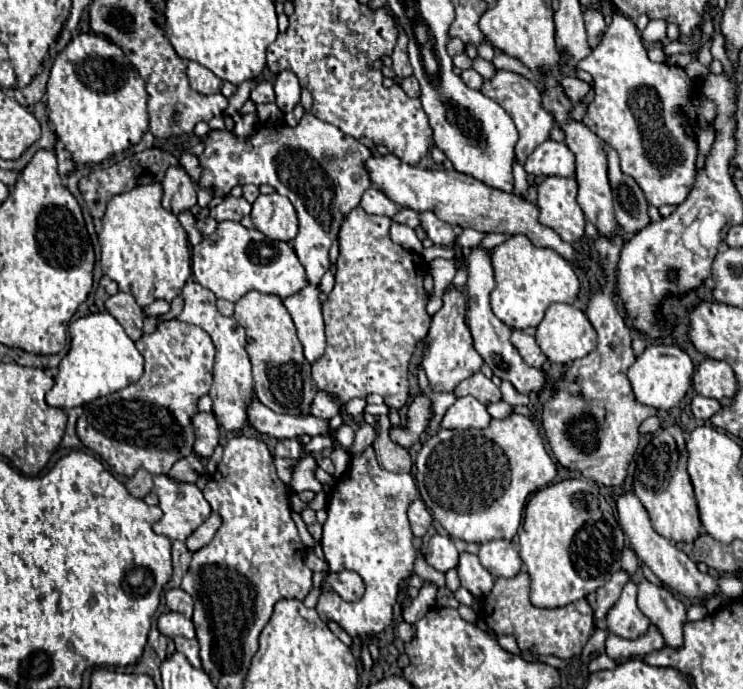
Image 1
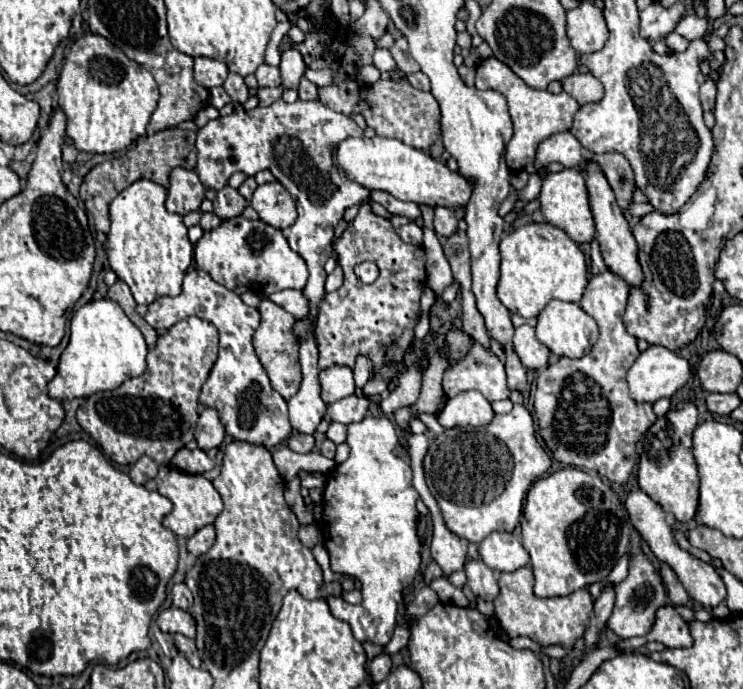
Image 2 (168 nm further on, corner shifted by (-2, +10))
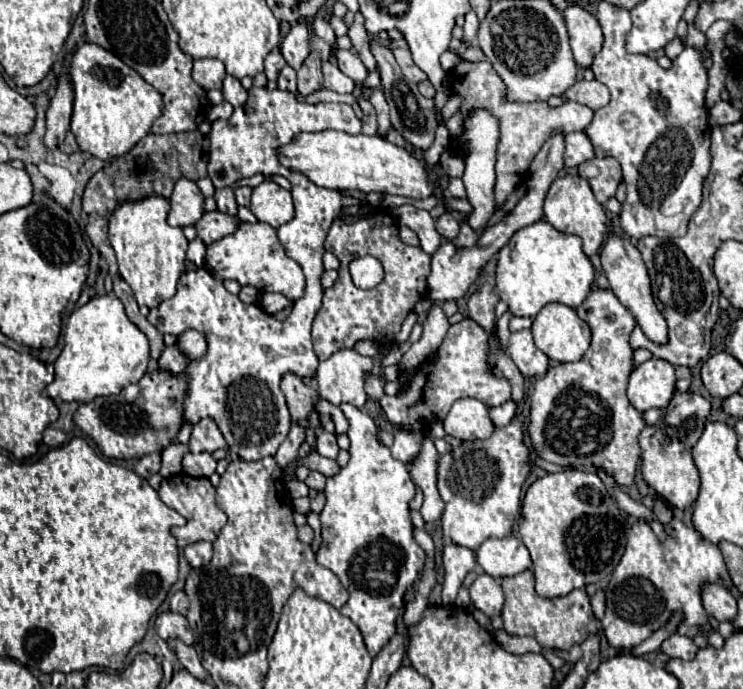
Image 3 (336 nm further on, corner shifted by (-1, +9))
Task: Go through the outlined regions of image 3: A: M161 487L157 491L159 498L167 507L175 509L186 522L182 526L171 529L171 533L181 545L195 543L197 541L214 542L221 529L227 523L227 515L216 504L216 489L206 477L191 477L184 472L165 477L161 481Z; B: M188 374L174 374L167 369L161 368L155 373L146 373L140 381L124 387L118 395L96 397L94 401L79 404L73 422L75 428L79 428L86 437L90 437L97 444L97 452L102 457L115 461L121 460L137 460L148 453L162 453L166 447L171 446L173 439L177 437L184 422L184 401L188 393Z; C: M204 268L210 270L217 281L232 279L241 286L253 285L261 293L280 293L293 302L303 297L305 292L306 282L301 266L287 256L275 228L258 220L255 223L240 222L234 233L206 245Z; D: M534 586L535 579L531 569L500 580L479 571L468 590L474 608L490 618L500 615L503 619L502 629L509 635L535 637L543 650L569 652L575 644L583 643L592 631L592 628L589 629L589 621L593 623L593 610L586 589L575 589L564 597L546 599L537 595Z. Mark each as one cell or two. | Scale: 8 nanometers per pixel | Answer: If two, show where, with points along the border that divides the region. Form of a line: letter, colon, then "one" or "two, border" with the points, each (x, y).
A: one
B: one
C: one
D: two, border (500, 580), (500, 587), (504, 597), (500, 614)

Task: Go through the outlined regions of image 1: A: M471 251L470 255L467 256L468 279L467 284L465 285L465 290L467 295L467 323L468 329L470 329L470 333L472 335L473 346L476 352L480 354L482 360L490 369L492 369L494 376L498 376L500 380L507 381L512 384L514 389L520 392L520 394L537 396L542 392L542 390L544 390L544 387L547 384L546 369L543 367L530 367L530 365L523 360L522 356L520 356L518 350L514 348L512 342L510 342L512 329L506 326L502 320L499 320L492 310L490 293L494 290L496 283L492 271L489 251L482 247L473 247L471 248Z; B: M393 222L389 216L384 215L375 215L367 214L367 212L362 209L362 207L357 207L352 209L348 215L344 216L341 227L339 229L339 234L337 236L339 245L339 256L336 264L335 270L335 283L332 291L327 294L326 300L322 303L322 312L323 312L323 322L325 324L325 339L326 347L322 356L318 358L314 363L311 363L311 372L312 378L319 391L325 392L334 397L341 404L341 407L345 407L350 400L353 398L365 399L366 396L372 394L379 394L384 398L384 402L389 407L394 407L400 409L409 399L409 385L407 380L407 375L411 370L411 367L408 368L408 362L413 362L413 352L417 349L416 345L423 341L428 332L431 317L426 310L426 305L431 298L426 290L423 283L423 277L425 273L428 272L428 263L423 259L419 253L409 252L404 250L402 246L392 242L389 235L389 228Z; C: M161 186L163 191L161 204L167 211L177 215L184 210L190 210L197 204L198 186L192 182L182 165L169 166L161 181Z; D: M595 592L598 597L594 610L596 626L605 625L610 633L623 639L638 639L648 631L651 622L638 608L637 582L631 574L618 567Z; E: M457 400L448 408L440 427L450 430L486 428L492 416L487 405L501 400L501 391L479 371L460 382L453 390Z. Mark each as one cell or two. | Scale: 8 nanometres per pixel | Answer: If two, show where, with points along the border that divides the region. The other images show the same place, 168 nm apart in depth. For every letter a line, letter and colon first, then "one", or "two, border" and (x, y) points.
A: one
B: one
C: one
D: two, border (632, 579), (621, 589), (616, 602), (607, 611), (603, 621), (604, 624)
E: two, border (457, 397), (468, 394), (473, 395), (486, 405)

